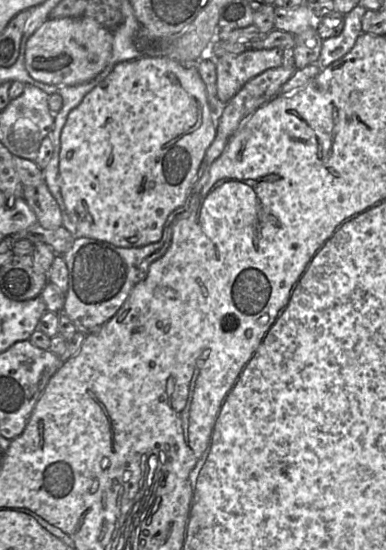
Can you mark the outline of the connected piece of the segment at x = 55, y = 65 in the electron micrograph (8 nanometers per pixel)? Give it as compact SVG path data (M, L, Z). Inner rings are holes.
M48 18L27 41L25 68L33 79L49 85L81 84L103 71L111 56L112 44L113 32L93 18Z

